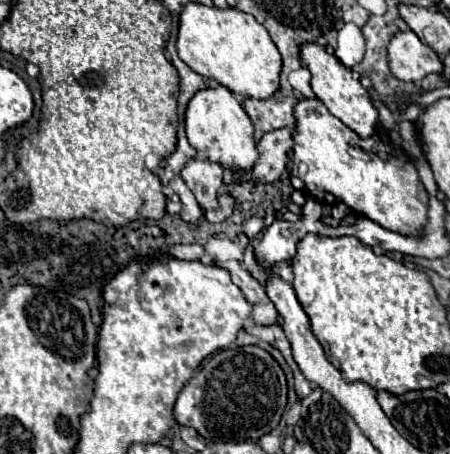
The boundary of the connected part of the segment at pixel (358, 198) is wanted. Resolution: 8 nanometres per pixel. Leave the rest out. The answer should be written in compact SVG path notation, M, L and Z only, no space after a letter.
M302 98L294 106L296 128L292 134L292 176L298 176L306 184L306 194L320 204L336 204L344 202L352 212L370 218L386 230L418 236L428 220L428 194L418 180L418 172L410 162L408 154L390 142L382 142L378 132L368 138L358 136L344 122L340 122L334 114L318 98Z

